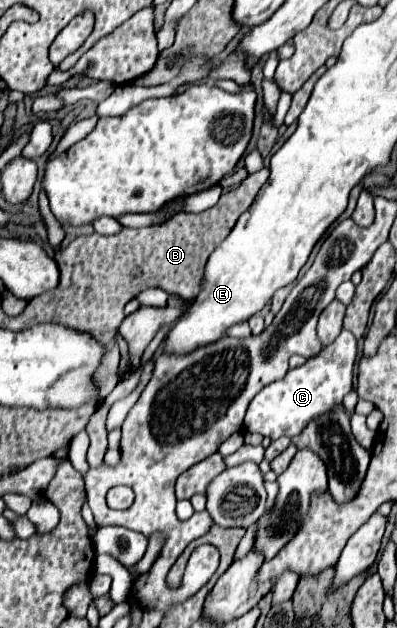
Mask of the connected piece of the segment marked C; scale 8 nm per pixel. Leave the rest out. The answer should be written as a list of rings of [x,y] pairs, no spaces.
[[[342,331],[334,343],[326,345],[316,357],[308,359],[302,367],[296,367],[296,369],[290,369],[282,379],[266,385],[250,403],[248,407],[248,413],[246,413],[246,419],[244,419],[244,429],[246,431],[256,431],[256,433],[262,433],[264,437],[270,437],[270,439],[280,439],[282,435],[286,437],[296,437],[304,427],[306,423],[310,423],[314,417],[320,417],[324,415],[326,411],[332,411],[334,407],[342,405],[342,399],[352,391],[354,383],[354,361],[356,361],[356,339],[354,335],[350,335],[350,331]]]

